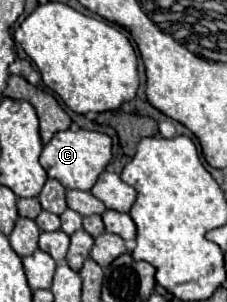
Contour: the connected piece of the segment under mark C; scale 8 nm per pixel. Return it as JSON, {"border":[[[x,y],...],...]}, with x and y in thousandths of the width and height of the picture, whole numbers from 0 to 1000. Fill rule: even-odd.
{"border":[[[300,424],[273,437],[247,437],[229,464],[194,483],[176,510],[176,543],[211,570],[211,589],[256,596],[282,623],[335,623],[335,629],[396,629],[441,570],[476,550],[493,523],[493,464],[485,450],[449,437],[361,430],[361,424]]]}

